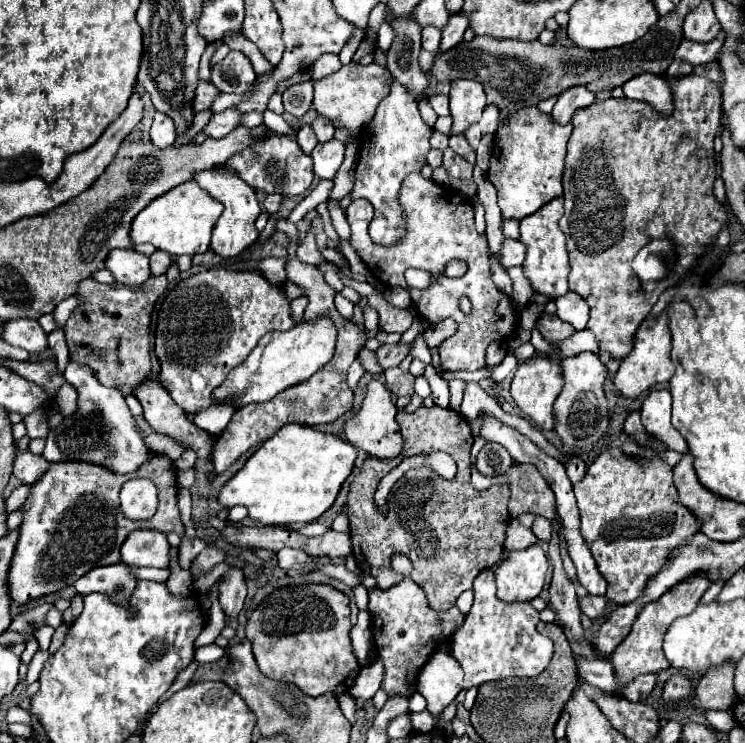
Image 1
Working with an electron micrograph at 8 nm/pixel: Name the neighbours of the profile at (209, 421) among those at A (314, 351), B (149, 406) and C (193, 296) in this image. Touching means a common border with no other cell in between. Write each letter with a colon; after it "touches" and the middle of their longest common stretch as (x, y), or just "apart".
A: touches (227, 404)
B: touches (199, 427)
C: touches (203, 408)

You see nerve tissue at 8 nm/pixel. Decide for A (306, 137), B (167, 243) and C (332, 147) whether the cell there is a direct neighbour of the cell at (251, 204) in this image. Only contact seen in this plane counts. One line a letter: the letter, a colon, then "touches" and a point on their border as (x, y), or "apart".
A: apart
B: touches (215, 201)
C: apart

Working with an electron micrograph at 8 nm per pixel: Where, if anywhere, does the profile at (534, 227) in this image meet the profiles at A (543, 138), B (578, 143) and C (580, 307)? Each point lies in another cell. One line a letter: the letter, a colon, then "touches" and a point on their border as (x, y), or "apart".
A: touches (540, 207)
B: touches (565, 243)
C: touches (562, 294)

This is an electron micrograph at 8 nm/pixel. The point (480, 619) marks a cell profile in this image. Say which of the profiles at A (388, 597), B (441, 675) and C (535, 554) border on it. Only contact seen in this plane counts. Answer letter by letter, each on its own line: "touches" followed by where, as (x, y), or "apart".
A: touches (455, 627)
B: touches (458, 664)
C: touches (501, 598)

